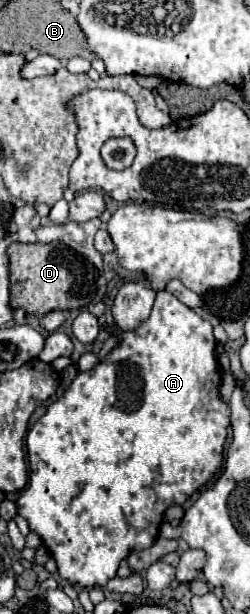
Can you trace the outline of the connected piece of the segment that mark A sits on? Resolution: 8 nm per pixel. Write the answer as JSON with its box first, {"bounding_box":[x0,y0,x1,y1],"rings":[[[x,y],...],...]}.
{"bounding_box":[16,291,230,589],"rings":[[[160,291],[156,295],[150,317],[136,331],[120,331],[114,335],[120,339],[120,345],[92,371],[78,373],[70,389],[56,403],[52,403],[46,409],[46,413],[36,421],[36,425],[28,431],[26,445],[30,457],[30,483],[24,487],[16,501],[18,515],[22,515],[28,521],[30,531],[38,533],[38,537],[50,551],[52,559],[56,559],[58,575],[62,579],[68,579],[72,585],[84,589],[92,589],[96,585],[104,587],[108,579],[114,579],[122,559],[126,559],[132,551],[142,551],[144,547],[150,547],[156,541],[160,523],[164,519],[164,511],[170,505],[184,505],[184,501],[194,491],[198,491],[212,479],[212,475],[220,469],[224,441],[230,425],[230,407],[220,399],[220,367],[216,361],[216,339],[212,335],[212,325],[204,321],[200,315],[196,315],[182,301],[178,301],[172,293]]]}

